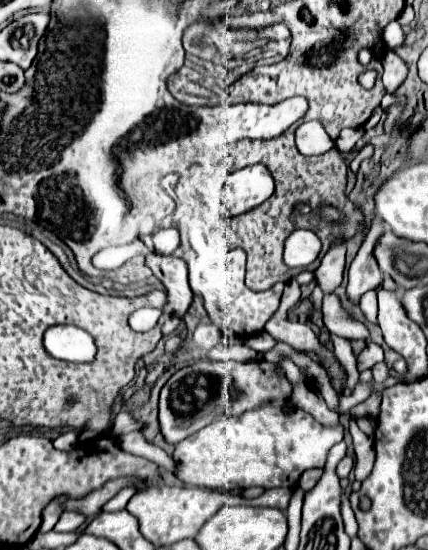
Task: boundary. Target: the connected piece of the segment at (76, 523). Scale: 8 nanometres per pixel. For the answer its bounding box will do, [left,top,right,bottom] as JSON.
[56,511,86,533]

